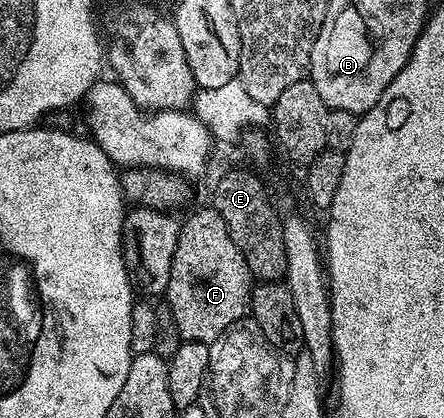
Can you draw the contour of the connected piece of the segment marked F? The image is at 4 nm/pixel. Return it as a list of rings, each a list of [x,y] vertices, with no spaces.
[[[206,208],[189,215],[187,222],[185,218],[179,228],[165,295],[180,339],[210,344],[214,338],[221,336],[221,332],[244,321],[251,309],[252,285],[249,265],[230,239],[229,231],[218,212]]]

